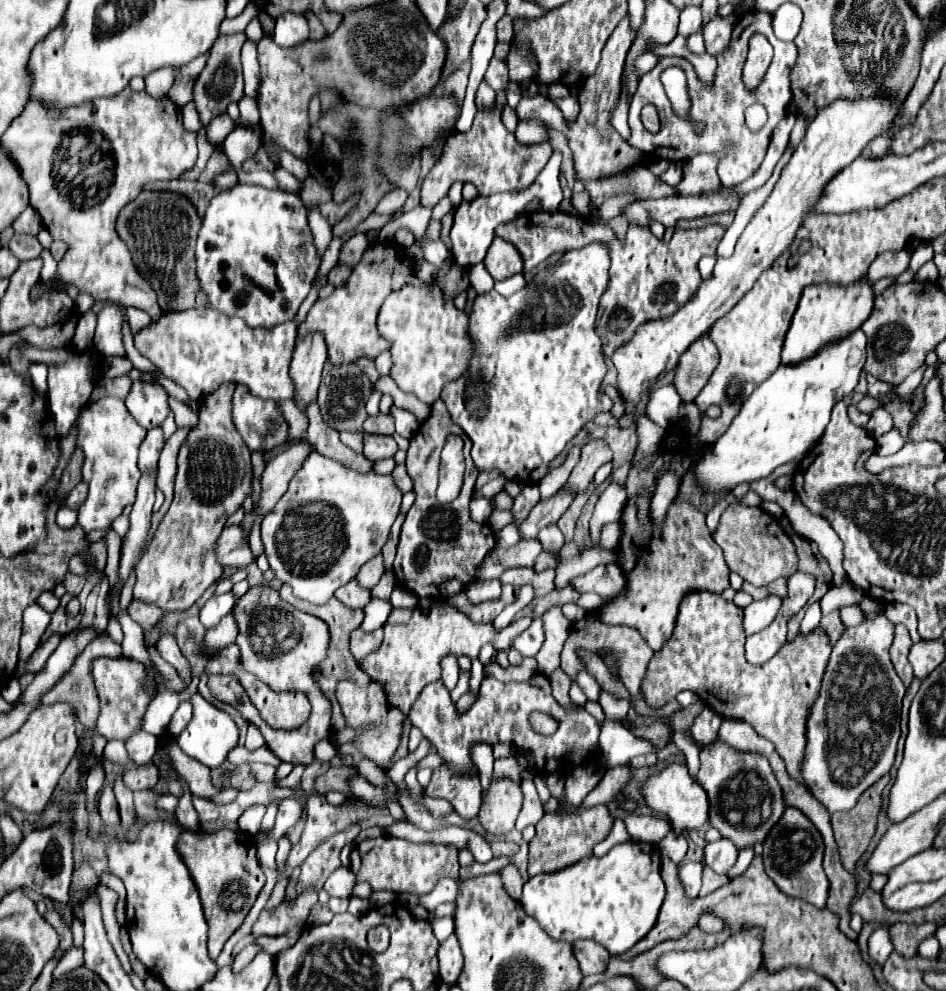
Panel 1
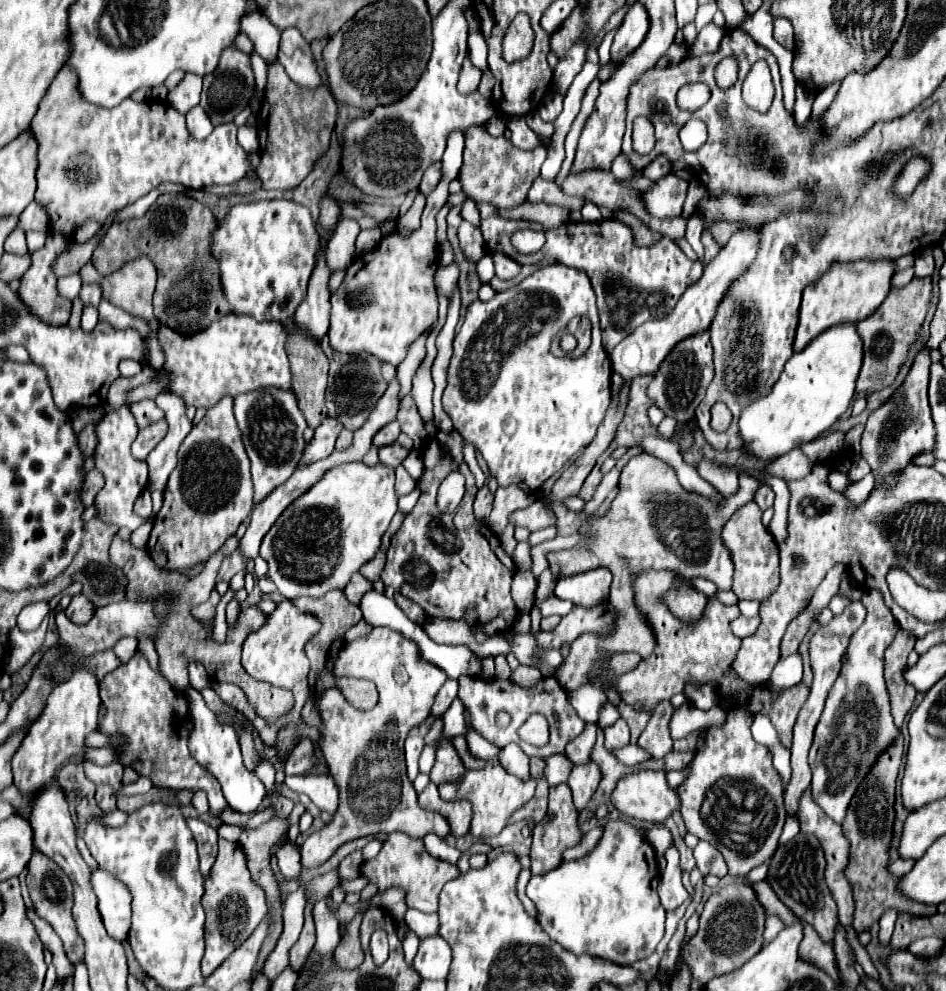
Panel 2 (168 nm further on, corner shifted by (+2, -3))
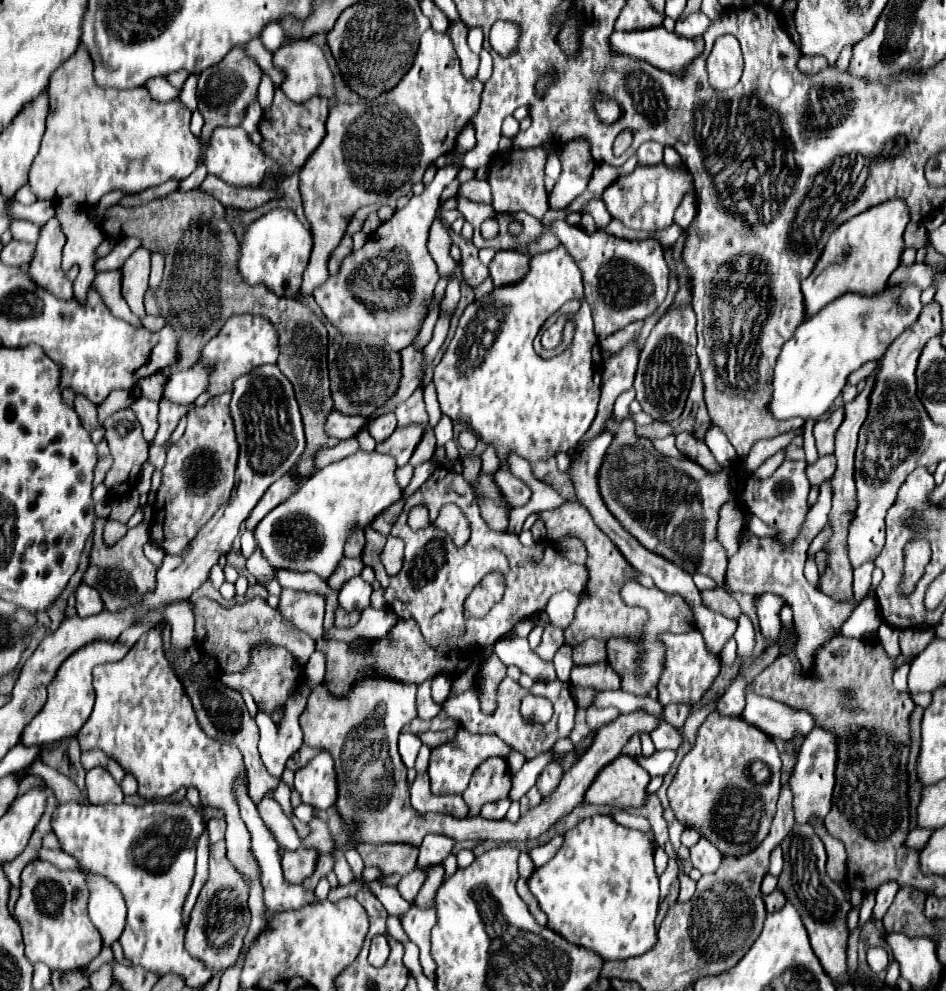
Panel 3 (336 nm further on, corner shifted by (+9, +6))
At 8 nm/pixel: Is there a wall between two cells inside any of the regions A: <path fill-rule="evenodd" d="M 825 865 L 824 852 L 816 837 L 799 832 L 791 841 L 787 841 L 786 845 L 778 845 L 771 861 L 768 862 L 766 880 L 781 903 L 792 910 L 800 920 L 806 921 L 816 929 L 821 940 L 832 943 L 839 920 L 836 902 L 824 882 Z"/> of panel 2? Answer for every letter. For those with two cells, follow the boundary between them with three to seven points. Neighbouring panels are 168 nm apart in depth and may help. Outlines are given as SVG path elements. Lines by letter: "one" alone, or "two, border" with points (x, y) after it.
A: one

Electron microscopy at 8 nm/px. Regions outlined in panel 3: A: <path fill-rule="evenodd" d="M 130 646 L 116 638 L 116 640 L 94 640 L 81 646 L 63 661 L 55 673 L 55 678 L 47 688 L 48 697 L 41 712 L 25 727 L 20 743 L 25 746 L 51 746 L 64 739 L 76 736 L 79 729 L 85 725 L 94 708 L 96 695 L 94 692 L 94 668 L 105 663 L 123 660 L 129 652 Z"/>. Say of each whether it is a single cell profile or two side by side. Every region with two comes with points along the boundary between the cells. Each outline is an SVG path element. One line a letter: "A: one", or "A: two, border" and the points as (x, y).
A: one

